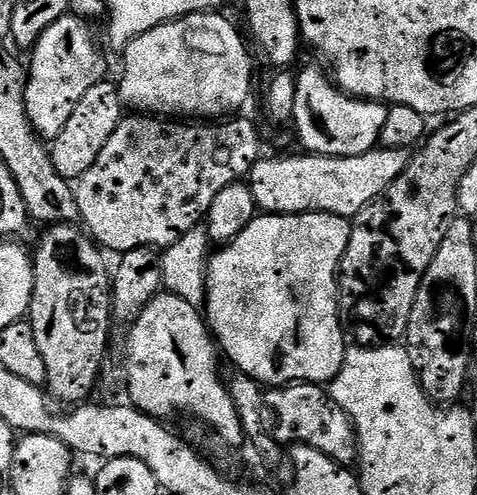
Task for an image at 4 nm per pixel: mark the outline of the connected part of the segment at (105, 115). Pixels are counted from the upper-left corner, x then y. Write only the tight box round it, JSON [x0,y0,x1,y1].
[51,79,122,181]

